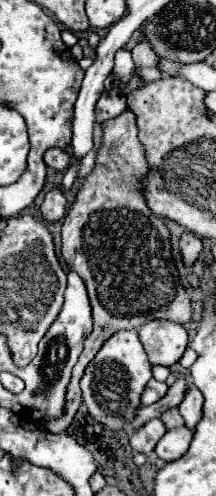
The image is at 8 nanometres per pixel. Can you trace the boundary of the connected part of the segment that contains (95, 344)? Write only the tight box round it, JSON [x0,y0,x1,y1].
[21,110,191,433]

